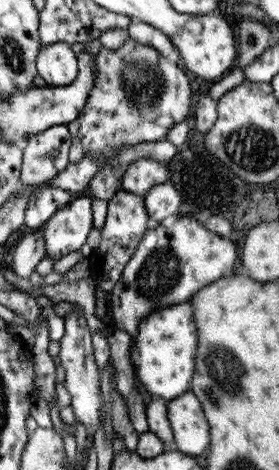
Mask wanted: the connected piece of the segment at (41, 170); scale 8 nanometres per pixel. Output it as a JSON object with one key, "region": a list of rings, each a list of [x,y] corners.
{"region":[[[52,125],[29,137],[22,150],[20,182],[35,185],[57,175],[68,164],[70,138],[66,125]]]}

